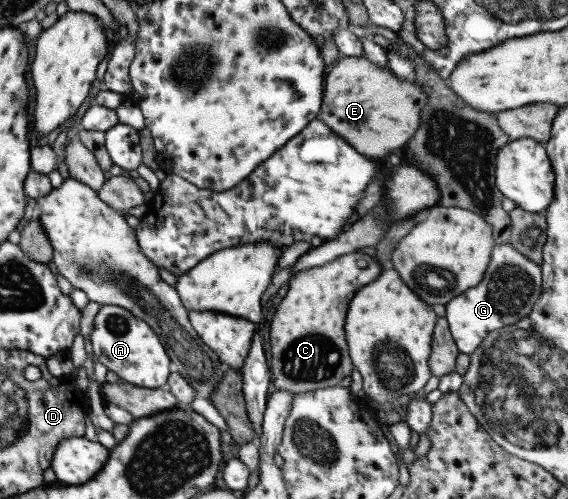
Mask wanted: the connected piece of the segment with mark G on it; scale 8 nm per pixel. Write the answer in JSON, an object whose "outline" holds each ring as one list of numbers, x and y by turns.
{"outline":[[508,242,494,244,482,281,444,304,443,319,448,324,457,351,469,356,490,331,522,320,530,313,533,303,541,295,541,284,539,265,528,261]]}

